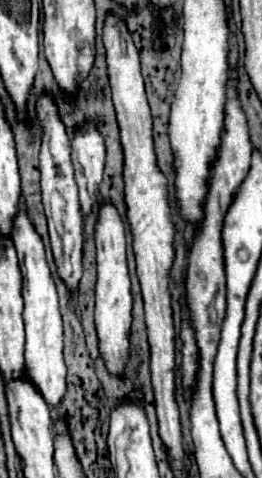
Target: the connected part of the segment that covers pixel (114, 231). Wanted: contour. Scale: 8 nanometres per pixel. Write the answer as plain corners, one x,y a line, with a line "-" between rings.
104,203
98,209
98,221
94,227
96,241
96,261
98,261
98,283
96,283
96,329
100,339
100,353
106,361
106,367
120,375
128,361
128,333
132,323
132,293
130,293
130,277
126,267
126,239
124,239
124,223
118,215
118,209
112,203

